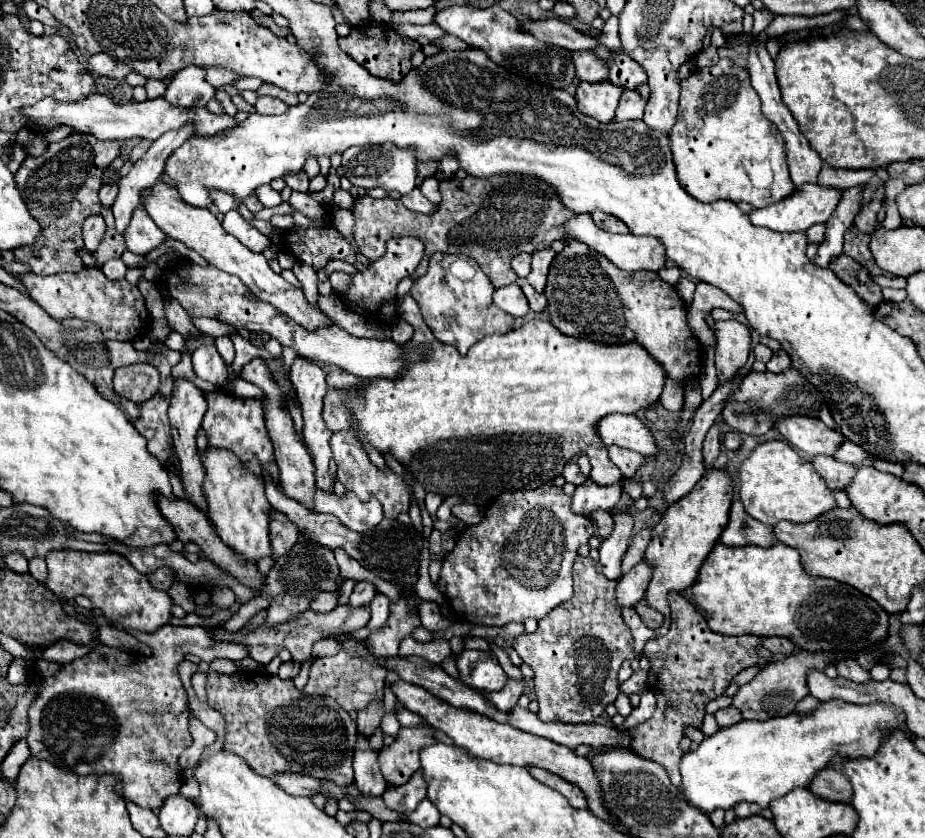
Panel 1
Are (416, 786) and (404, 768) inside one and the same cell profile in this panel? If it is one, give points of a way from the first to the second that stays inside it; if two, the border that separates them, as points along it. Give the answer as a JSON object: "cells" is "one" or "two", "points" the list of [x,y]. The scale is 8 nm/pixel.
{"cells":"two","points":[[390,786],[398,787],[402,786],[402,784],[406,784],[406,782],[410,780],[410,778],[420,768]]}

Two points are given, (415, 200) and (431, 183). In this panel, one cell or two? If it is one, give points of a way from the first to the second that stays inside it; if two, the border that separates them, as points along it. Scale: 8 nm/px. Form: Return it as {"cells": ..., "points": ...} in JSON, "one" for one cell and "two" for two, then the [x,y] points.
{"cells":"two","points":[[420,188],[422,194],[424,194],[424,196],[428,200],[430,200],[430,202],[433,202],[437,205]]}

